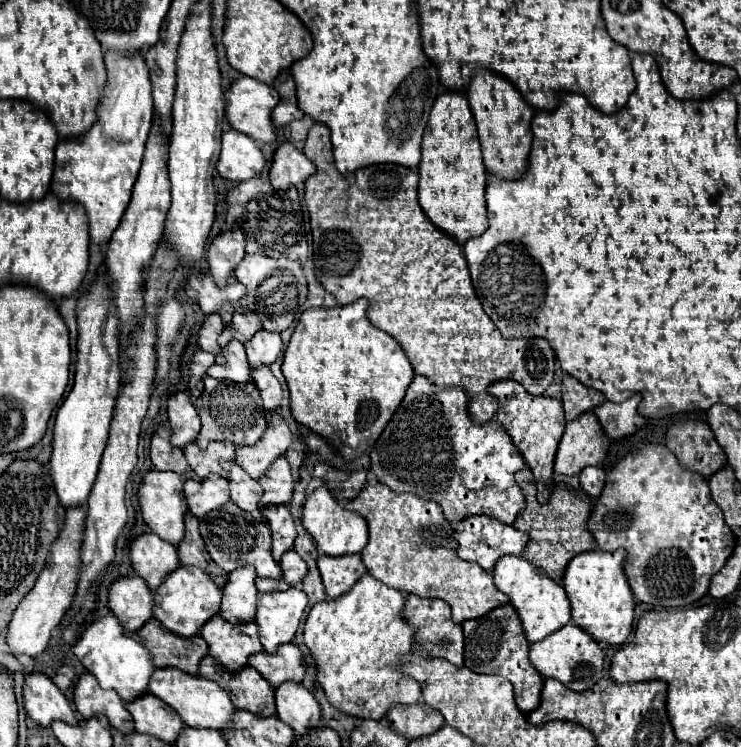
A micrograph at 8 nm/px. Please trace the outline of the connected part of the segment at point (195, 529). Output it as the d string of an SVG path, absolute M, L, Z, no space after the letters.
M191 513L185 515L185 539L177 545L177 553L179 553L179 561L185 567L199 567L203 569L219 587L225 587L227 583L227 573L223 569L219 569L215 565L215 561L211 561L205 545L203 545L203 537L199 533L199 519Z

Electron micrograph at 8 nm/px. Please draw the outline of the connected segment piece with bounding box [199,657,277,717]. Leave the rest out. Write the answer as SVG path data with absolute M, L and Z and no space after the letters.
M205 657L199 665L205 679L219 683L231 697L233 705L241 711L251 711L261 717L273 717L275 711L275 689L249 665L237 673L223 669L219 663Z

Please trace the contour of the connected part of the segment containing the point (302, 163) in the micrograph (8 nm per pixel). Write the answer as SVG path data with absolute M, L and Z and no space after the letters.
M283 143L275 151L275 159L271 165L271 185L275 189L287 191L289 187L297 187L305 183L315 173L315 165L299 151L293 143Z

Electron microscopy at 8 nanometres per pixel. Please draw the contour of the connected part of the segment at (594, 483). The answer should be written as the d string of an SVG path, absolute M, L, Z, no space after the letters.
M587 467L579 473L579 481L581 481L581 489L591 495L591 497L599 497L603 485L605 485L605 471L603 467Z

